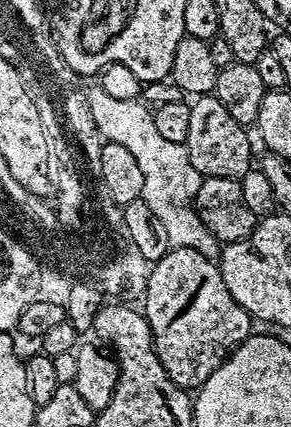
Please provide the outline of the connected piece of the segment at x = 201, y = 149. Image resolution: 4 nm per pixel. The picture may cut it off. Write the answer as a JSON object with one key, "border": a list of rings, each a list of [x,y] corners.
{"border":[[[216,95],[196,96],[189,103],[191,118],[187,128],[187,141],[184,143],[187,149],[187,157],[191,165],[206,179],[223,177],[224,179],[235,179],[240,181],[250,169],[249,163],[253,159],[253,147],[249,144],[250,132],[231,113],[227,113],[227,108],[223,101],[219,101]]]}

